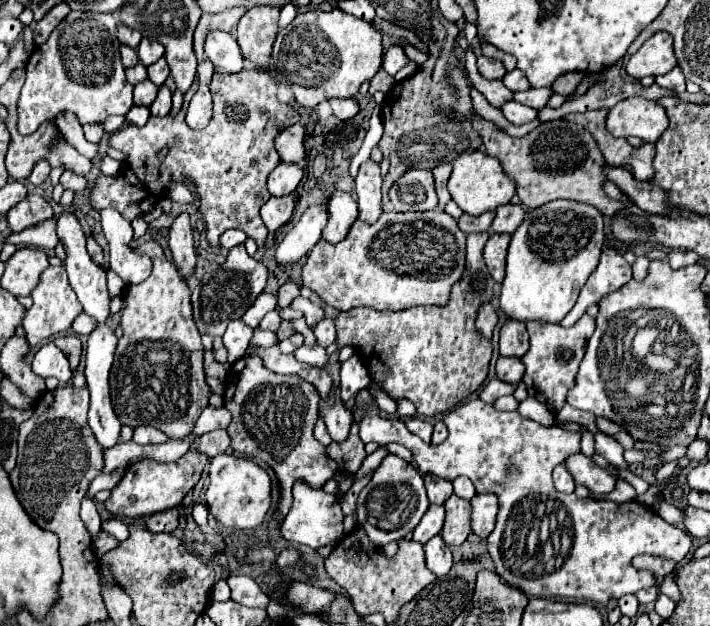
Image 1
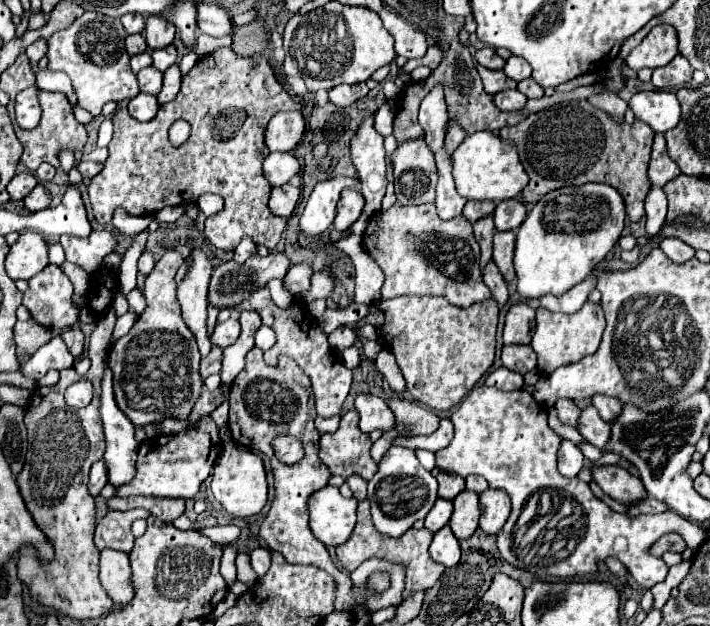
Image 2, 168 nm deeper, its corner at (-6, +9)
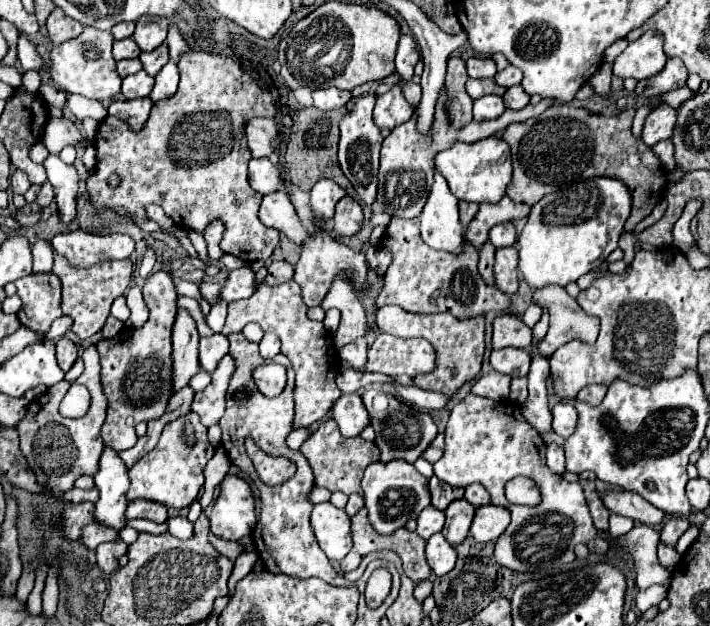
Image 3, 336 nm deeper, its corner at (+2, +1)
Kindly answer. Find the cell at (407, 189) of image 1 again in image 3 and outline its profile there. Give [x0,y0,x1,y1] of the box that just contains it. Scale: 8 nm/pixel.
[377,91,555,219]

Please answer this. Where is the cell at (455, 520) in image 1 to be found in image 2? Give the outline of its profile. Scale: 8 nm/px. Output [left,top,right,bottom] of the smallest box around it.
[449,489,481,541]

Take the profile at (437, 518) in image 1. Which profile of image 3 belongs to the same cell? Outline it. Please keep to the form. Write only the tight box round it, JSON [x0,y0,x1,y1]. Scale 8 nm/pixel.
[417,505,445,539]

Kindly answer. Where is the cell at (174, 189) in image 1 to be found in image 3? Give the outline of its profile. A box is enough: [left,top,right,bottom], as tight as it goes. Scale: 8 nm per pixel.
[203,219,225,259]

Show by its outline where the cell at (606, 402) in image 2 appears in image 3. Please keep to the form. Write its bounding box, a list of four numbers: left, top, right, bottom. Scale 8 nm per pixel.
[577,385,607,407]

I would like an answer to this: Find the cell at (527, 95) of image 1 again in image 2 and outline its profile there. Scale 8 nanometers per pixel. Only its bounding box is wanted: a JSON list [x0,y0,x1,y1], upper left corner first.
[517,79,543,99]

